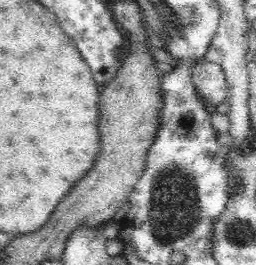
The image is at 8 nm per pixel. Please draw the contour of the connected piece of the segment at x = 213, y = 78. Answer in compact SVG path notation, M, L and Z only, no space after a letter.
M217 63L193 65L191 79L195 83L195 89L197 89L199 97L203 99L203 103L209 109L215 111L217 105L227 103L229 85L227 85L227 79L225 79L225 73L223 73L221 65L217 65Z

